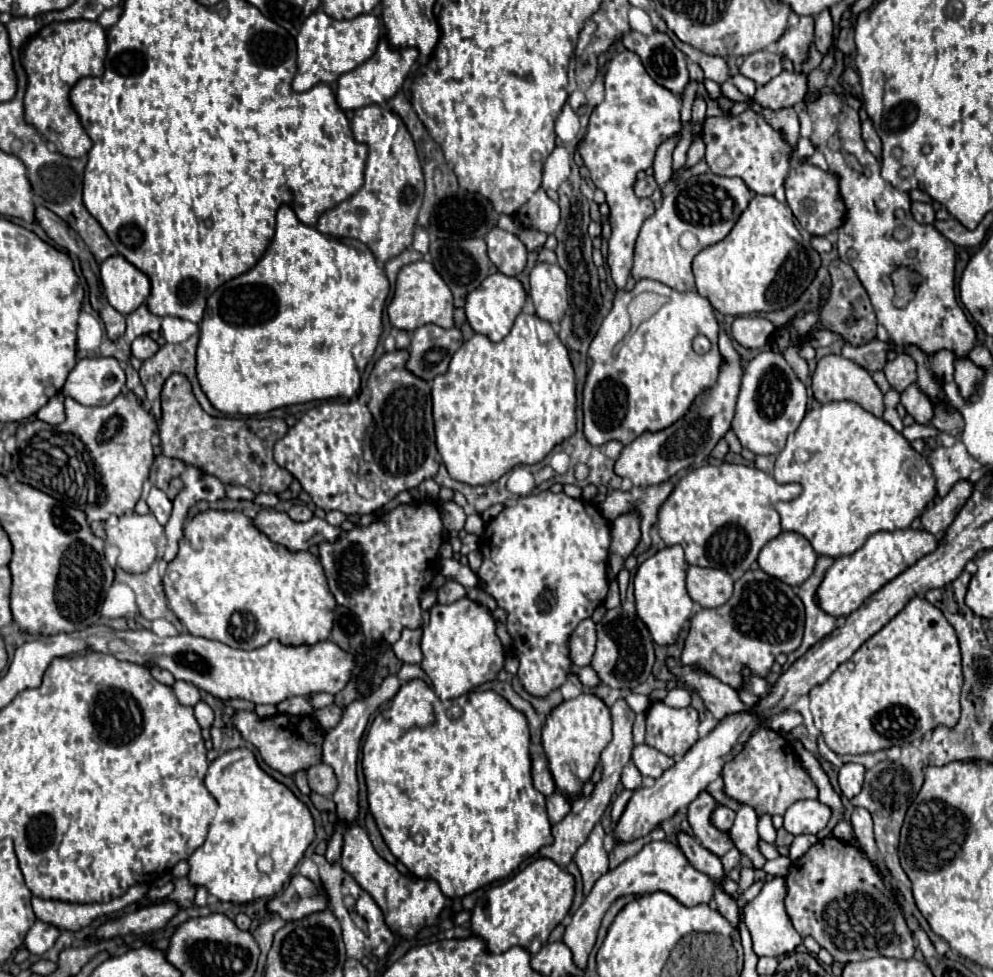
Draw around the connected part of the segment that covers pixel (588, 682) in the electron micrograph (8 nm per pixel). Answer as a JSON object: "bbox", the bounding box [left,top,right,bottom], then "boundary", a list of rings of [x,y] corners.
{"bbox":[578,666,602,688],"boundary":[[[590,666],[580,668],[578,678],[580,678],[580,682],[582,682],[584,686],[588,686],[588,688],[596,688],[596,686],[600,686],[600,684],[602,684],[602,682],[600,682],[600,678],[598,678],[598,674],[596,674],[596,672],[594,672],[594,668],[590,668]]]}

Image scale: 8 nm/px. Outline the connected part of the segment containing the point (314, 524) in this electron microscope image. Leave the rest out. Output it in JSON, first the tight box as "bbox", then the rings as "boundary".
{"bbox":[252,510,340,550],"boundary":[[[260,510],[252,522],[256,530],[288,550],[308,550],[310,546],[334,540],[340,534],[340,528],[330,526],[322,518],[314,516],[308,522],[294,522],[286,512],[278,510]]]}

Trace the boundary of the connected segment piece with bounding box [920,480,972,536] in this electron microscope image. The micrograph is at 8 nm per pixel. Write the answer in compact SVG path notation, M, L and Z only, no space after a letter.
M956 482L956 486L936 504L932 504L922 516L922 528L934 536L942 536L942 532L950 526L950 522L956 518L958 510L966 504L966 498L972 494L972 484L966 482Z

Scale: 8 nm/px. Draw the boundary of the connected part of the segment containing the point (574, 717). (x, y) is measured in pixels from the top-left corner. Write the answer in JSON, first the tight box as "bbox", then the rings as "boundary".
{"bbox":[542,694,610,802],"boundary":[[[580,694],[574,700],[562,702],[546,718],[546,726],[542,728],[542,746],[548,756],[548,768],[552,772],[556,790],[566,794],[570,802],[582,796],[582,786],[592,778],[592,772],[600,762],[600,754],[608,746],[610,738],[610,710],[592,694]]]}

